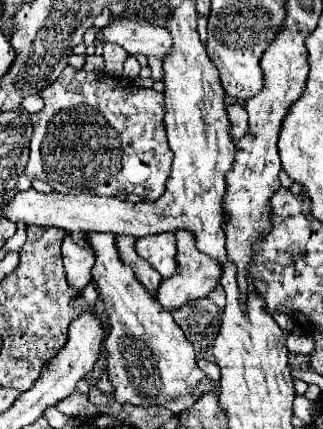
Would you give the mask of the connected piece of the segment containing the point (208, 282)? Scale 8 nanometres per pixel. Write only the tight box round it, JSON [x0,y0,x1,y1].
[157,229,221,309]

